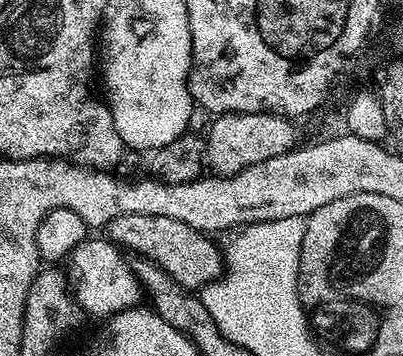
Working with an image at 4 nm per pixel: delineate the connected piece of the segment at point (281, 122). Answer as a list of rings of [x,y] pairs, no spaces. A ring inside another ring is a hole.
[[[224,113],[216,116],[211,130],[205,133],[205,161],[212,174],[220,177],[232,177],[257,163],[265,163],[265,159],[273,159],[282,153],[296,148],[294,120],[278,113]]]

